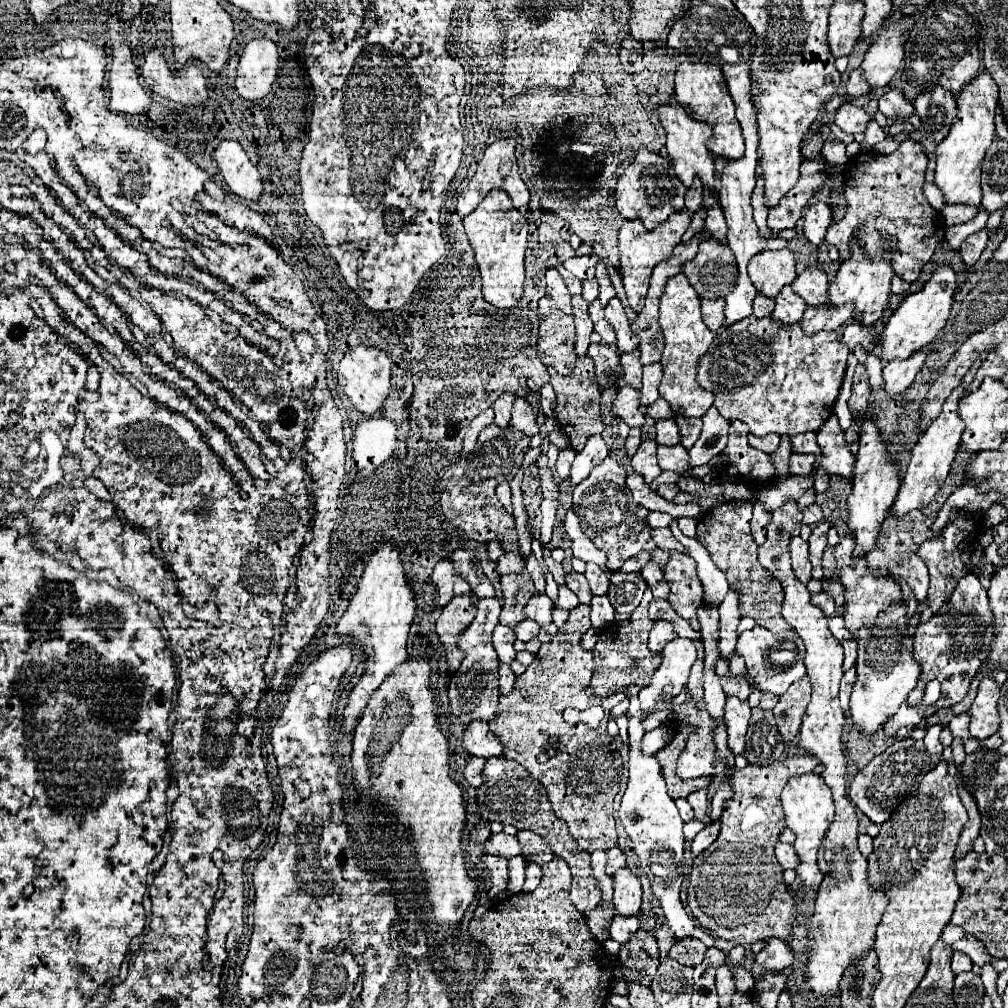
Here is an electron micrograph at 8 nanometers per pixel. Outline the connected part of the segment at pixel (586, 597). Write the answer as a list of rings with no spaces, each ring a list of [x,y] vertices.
[[[576,571],[568,573],[568,575],[566,575],[566,587],[572,589],[572,591],[578,595],[580,603],[590,603],[592,593],[590,593],[588,581],[586,581],[586,577],[584,577],[582,573],[576,573]]]

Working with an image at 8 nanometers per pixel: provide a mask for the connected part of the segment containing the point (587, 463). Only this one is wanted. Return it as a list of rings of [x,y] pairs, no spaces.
[[[600,435],[588,439],[586,447],[576,455],[574,463],[572,463],[572,471],[570,471],[570,481],[574,485],[578,485],[580,481],[584,481],[590,471],[600,465],[604,459],[608,457],[608,447],[604,443],[604,439]]]

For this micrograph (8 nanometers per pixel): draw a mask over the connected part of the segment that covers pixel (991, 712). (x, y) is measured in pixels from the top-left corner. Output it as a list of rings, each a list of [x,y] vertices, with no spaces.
[[[984,677],[980,681],[978,695],[968,711],[970,713],[970,735],[976,737],[978,741],[984,741],[998,731],[998,725],[1000,725],[1000,717],[996,709],[998,697],[1000,697],[1000,685],[994,679]]]

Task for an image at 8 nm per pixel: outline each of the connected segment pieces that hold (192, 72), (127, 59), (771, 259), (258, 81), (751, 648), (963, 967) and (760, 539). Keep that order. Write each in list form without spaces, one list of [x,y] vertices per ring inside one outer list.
[[[150,49],[142,65],[144,83],[162,97],[184,105],[200,105],[208,99],[208,87],[202,71],[196,65],[190,65],[182,71],[172,71],[166,65],[160,49]]]
[[[118,47],[112,51],[112,63],[108,71],[110,109],[122,113],[144,113],[150,107],[150,95],[138,83],[136,67],[132,63],[130,49]]]
[[[760,251],[748,263],[748,275],[758,293],[766,297],[776,297],[784,285],[796,279],[796,261],[792,251]]]
[[[252,39],[240,53],[240,63],[236,69],[236,91],[242,99],[260,99],[270,91],[276,79],[276,71],[276,43],[270,39]]]
[[[754,627],[750,631],[744,631],[738,637],[738,645],[736,645],[736,653],[746,661],[748,673],[750,677],[756,681],[760,691],[772,693],[772,695],[782,695],[788,691],[788,687],[802,679],[806,675],[806,667],[804,667],[804,643],[802,639],[796,635],[796,631],[786,631],[786,633],[770,633],[764,627]]]
[[[954,951],[954,957],[952,957],[952,971],[958,975],[962,971],[970,971],[972,969],[972,961],[968,955],[960,953],[960,951]]]
[[[756,503],[756,507],[754,507],[754,517],[752,517],[752,523],[750,523],[750,527],[752,527],[752,537],[754,537],[756,545],[762,545],[762,543],[766,541],[766,527],[768,527],[768,523],[770,523],[770,517],[772,517],[772,515],[770,515],[768,511],[764,511],[760,503]]]

